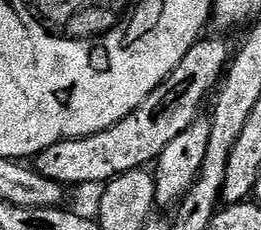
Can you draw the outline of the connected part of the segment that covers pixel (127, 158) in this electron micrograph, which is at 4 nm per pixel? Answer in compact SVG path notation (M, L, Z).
M203 38L192 46L192 50L172 70L172 74L132 114L120 118L108 130L85 136L79 140L62 140L56 146L48 146L36 157L39 175L54 180L61 186L67 184L105 185L120 174L128 174L153 165L164 146L169 146L177 135L188 130L192 122L203 115L202 103L211 99L230 61L232 48L222 40Z

